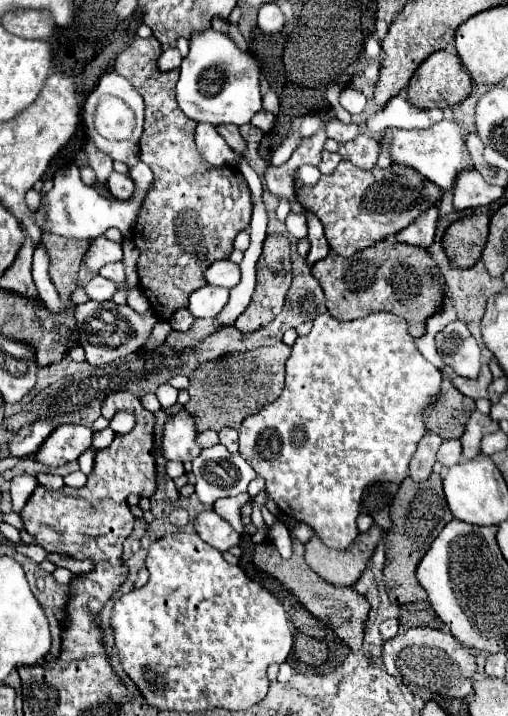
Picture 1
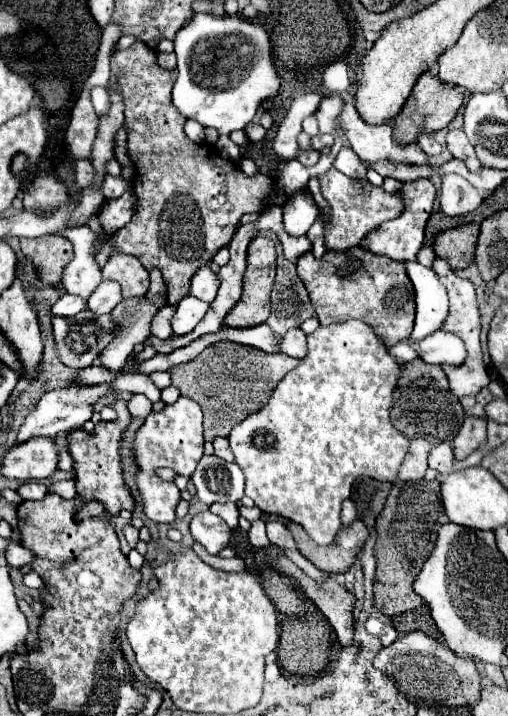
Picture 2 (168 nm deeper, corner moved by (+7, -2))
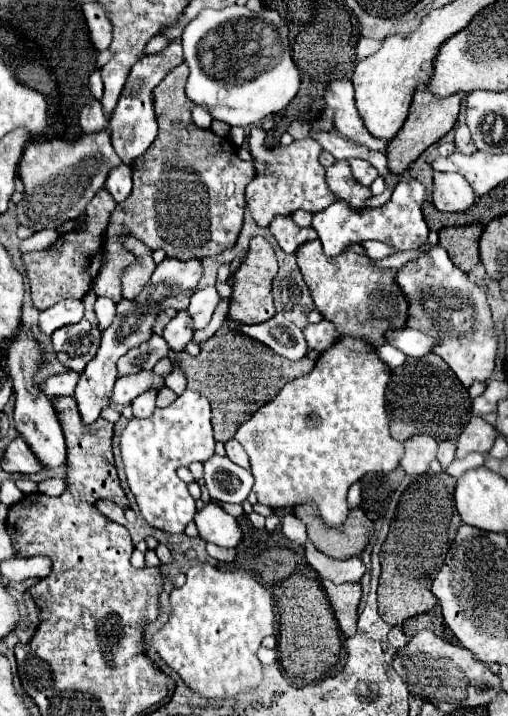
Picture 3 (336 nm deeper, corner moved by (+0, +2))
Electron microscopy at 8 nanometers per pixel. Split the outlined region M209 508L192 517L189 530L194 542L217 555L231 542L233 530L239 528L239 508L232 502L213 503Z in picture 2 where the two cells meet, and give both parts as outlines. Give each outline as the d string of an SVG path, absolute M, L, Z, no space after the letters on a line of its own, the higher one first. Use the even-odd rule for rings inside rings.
M213 503L213 505L209 505L209 508L210 512L219 515L226 522L230 530L239 528L239 508L237 503Z
M209 510L193 516L189 526L194 542L202 545L209 554L217 555L231 542L233 530Z

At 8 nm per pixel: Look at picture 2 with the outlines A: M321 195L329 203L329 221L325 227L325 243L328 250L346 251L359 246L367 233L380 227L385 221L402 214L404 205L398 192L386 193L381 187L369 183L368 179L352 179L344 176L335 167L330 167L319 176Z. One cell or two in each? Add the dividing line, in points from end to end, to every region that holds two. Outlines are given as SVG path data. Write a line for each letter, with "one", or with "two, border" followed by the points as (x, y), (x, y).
A: one

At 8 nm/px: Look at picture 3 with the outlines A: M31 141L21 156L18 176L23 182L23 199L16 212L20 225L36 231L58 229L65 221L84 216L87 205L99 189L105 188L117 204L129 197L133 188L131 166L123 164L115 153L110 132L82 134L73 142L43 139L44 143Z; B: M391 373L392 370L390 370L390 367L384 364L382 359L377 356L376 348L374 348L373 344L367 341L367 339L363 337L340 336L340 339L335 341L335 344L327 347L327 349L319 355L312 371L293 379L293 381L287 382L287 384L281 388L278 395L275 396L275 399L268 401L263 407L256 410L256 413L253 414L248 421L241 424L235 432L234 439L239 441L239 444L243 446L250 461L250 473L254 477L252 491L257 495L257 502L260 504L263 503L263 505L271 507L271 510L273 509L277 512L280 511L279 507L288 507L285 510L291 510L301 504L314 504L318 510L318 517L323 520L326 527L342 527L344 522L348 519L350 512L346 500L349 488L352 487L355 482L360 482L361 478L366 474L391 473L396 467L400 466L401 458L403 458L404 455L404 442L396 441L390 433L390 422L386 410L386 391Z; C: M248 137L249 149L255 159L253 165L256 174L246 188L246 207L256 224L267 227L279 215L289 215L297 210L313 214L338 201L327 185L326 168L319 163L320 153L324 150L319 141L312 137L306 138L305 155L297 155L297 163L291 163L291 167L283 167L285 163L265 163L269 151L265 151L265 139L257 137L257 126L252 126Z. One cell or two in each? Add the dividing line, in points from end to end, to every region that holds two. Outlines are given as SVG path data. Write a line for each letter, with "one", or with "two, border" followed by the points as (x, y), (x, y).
A: two, border (122, 164), (115, 166), (108, 173), (104, 180), (104, 187)
B: one
C: one

